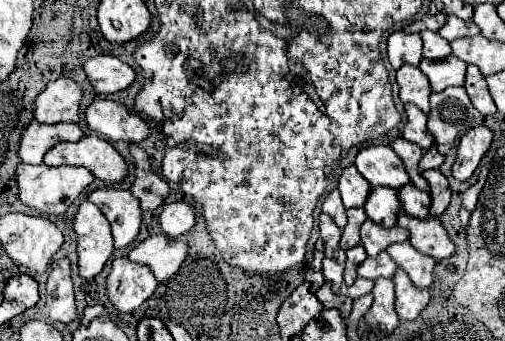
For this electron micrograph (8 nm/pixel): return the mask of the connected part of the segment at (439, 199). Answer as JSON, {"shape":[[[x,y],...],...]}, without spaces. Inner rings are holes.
{"shape":[[[424,170],[424,178],[430,184],[430,198],[432,198],[430,214],[440,216],[450,204],[450,196],[452,196],[450,184],[440,170]]]}

